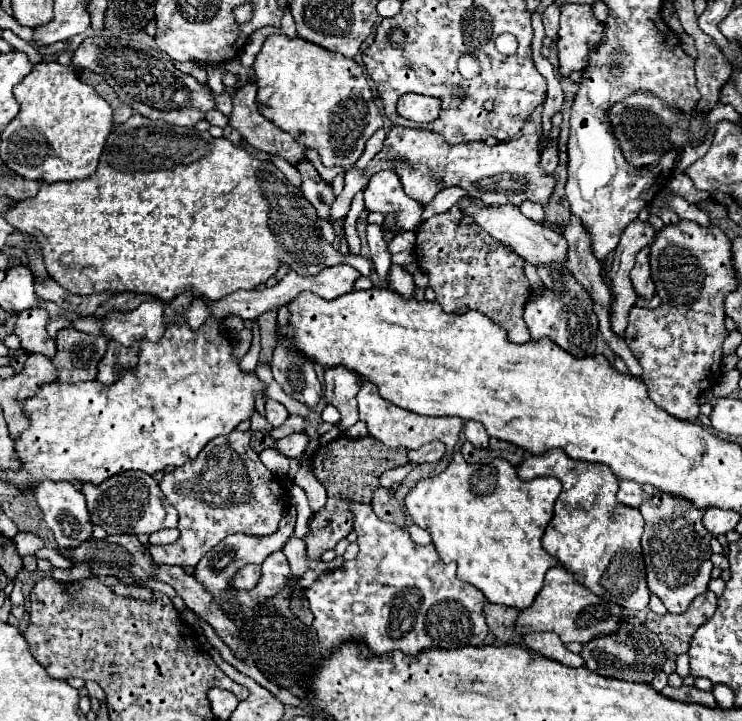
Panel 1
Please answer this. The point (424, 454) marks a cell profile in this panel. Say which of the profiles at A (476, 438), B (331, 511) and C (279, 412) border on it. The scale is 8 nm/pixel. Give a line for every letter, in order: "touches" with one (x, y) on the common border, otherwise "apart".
A: apart
B: touches (408, 456)
C: apart

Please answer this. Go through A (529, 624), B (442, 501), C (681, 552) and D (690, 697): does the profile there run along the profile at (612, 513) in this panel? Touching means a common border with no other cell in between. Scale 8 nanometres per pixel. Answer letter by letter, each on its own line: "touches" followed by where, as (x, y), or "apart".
A: touches (588, 587)
B: touches (553, 507)
C: touches (642, 552)
D: apart

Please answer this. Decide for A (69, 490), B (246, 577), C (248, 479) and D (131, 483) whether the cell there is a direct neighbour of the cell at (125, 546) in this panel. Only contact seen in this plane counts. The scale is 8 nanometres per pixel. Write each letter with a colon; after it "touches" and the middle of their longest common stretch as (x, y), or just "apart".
A: touches (80, 544)
B: apart
C: touches (149, 557)
D: touches (122, 533)

